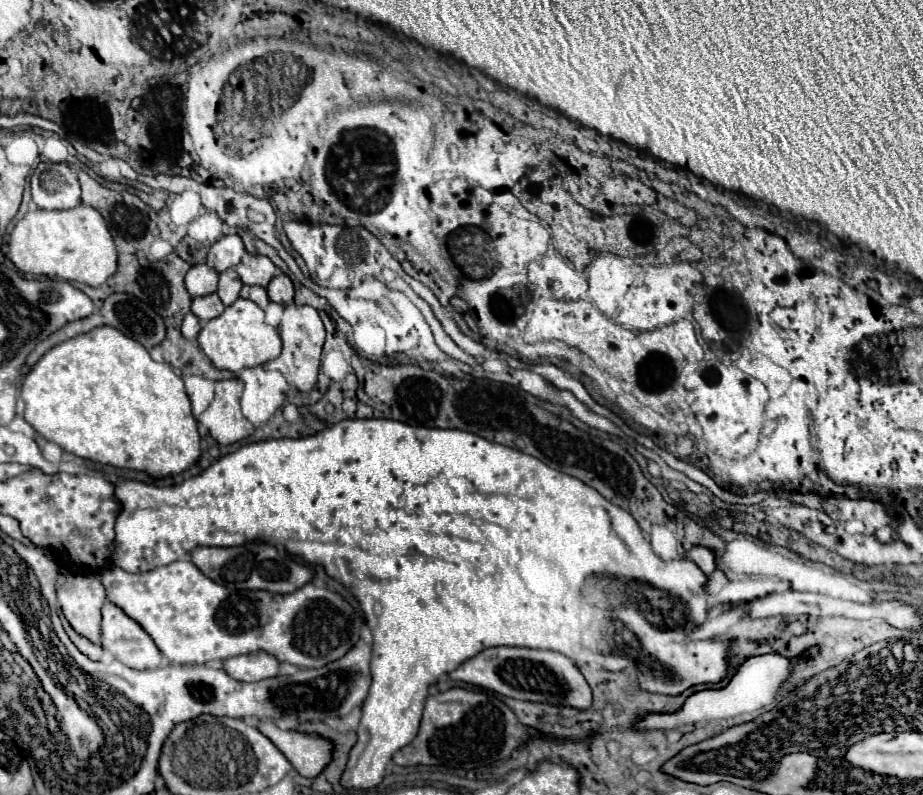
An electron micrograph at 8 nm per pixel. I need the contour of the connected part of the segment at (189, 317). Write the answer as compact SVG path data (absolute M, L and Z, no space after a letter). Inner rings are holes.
M186 313L184 315L184 321L182 321L182 335L186 337L186 339L192 339L192 337L196 337L198 333L200 333L200 329L202 329L202 323L200 323L200 319L194 315L194 313Z

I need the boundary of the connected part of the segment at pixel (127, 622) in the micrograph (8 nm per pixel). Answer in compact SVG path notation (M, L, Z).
M112 603L102 607L102 649L132 669L156 669L164 663L150 635Z

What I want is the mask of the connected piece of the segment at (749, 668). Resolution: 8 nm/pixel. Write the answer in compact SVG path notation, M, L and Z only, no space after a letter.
M766 653L766 655L748 657L744 663L740 663L736 673L726 683L726 687L696 691L684 701L684 705L678 711L648 713L635 723L635 728L640 731L676 729L686 723L696 723L700 719L724 719L724 717L734 717L734 715L748 713L748 711L764 709L774 703L776 693L788 681L790 675L792 675L792 659L790 657L784 657L780 653Z

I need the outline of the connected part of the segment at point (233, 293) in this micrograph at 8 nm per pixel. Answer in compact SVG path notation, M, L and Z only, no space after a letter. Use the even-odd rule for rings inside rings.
M228 269L224 273L220 273L220 281L218 281L218 297L222 299L222 303L228 307L232 305L242 289L242 281L238 277L238 273L234 269Z

